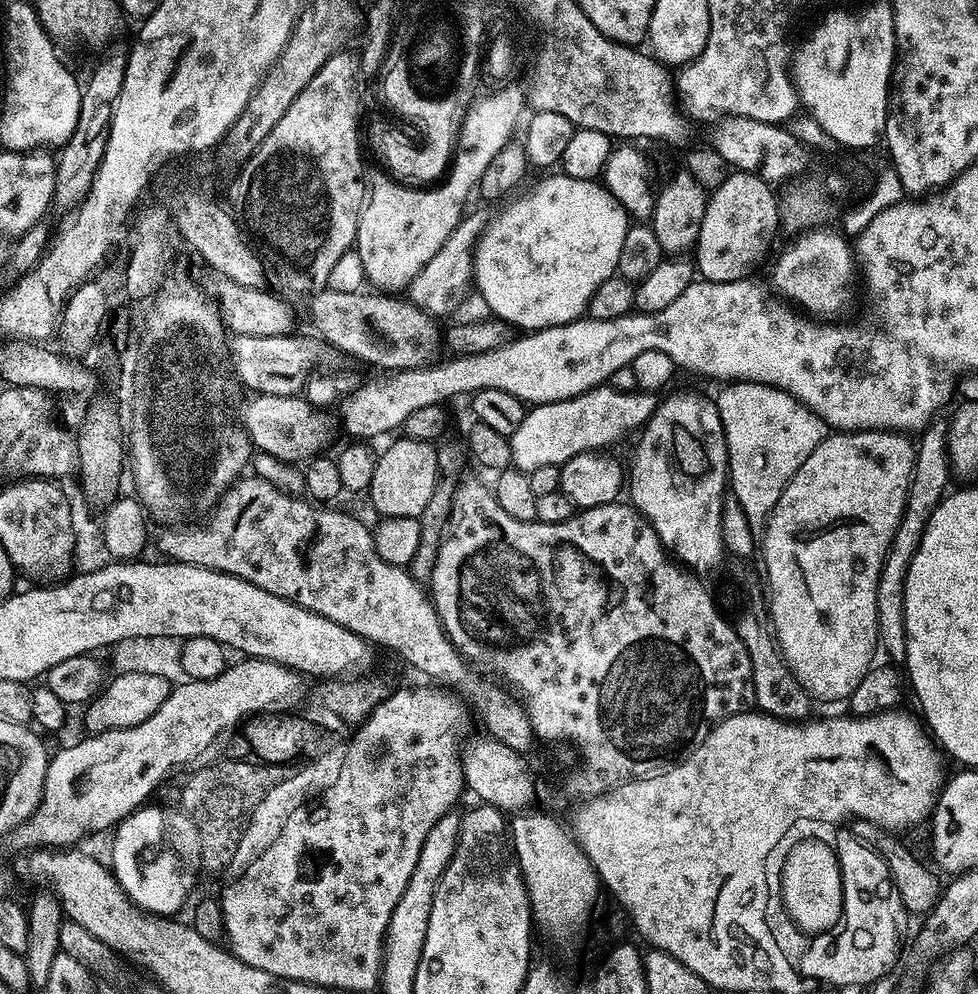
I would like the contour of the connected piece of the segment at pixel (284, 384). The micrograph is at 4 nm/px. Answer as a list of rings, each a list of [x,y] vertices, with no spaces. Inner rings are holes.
[[[239,336],[231,341],[231,359],[234,369],[234,376],[241,385],[253,388],[253,393],[286,396],[297,391],[296,387],[301,387],[302,381],[309,375],[308,363],[312,360],[312,355],[322,347],[319,339],[307,340],[304,336]]]

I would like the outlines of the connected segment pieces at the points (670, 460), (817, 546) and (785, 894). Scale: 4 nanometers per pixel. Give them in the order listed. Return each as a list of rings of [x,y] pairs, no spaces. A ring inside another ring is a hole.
[[[682,392],[670,400],[662,400],[639,436],[636,453],[632,456],[632,469],[629,467],[626,472],[626,496],[628,492],[631,507],[651,524],[661,544],[681,565],[692,570],[714,567],[726,556],[723,542],[724,492],[726,496],[730,484],[728,447],[715,399],[708,397],[707,400],[696,392]]]
[[[870,428],[867,430],[857,430],[854,432],[841,432],[839,430],[833,431],[831,434],[825,435],[824,440],[812,451],[810,458],[806,458],[806,462],[802,462],[802,466],[798,466],[798,470],[790,478],[790,482],[782,490],[782,494],[778,498],[778,502],[774,506],[774,510],[768,516],[768,523],[764,525],[762,529],[762,535],[764,535],[764,564],[768,567],[768,582],[766,578],[766,588],[770,593],[770,624],[774,629],[775,639],[778,641],[778,647],[783,655],[784,662],[790,667],[793,675],[796,676],[796,680],[804,687],[805,691],[812,698],[817,701],[820,700],[844,700],[847,701],[851,697],[852,691],[858,686],[858,682],[862,682],[862,678],[867,674],[869,668],[873,667],[874,660],[872,655],[878,652],[878,637],[876,634],[876,595],[878,594],[878,582],[880,581],[880,571],[884,565],[884,559],[888,553],[888,547],[892,545],[892,539],[894,534],[898,530],[898,522],[902,518],[904,513],[904,507],[906,506],[906,498],[908,497],[908,487],[912,481],[912,468],[916,465],[916,448],[907,440],[905,433],[900,430],[885,430],[882,428]],[[826,522],[836,522],[836,524],[850,524],[846,528],[836,528],[836,530],[830,530]]]
[[[790,834],[784,836],[768,853],[764,860],[765,883],[773,889],[781,888],[784,906],[800,929],[808,931],[808,934],[827,932],[840,920],[844,907],[844,889],[835,849],[818,840],[794,843],[793,838]]]

